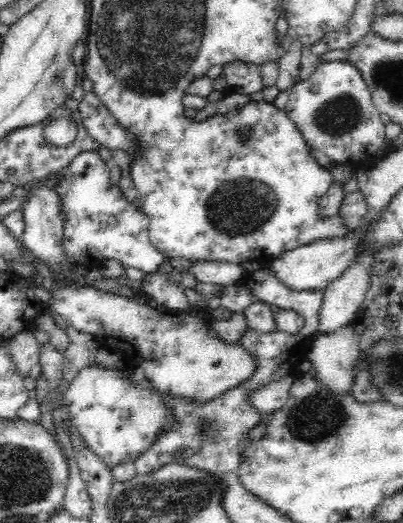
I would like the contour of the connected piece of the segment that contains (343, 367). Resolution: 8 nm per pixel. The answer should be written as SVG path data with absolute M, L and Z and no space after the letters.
M356 324L339 329L331 335L317 334L314 341L308 347L305 359L309 360L316 371L316 379L329 389L331 394L352 395L352 385L358 374L358 362L360 361L359 339L360 329Z

